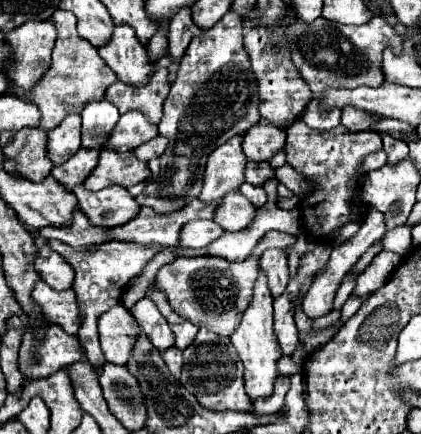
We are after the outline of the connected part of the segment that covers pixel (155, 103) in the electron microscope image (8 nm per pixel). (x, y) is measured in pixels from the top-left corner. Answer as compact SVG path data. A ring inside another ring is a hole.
M157 70L151 78L151 82L143 88L137 86L127 86L123 82L115 82L113 86L107 88L105 98L113 102L121 114L129 110L139 110L147 116L151 124L159 124L163 116L163 102L169 94L169 84L167 84L167 70Z

